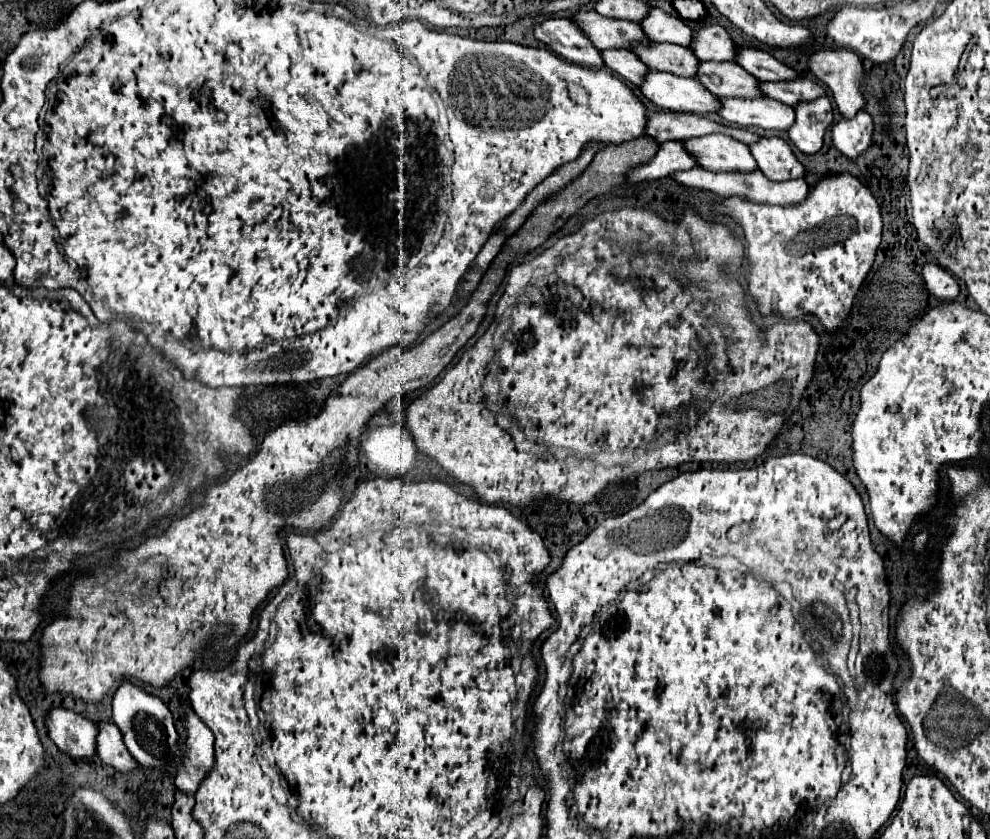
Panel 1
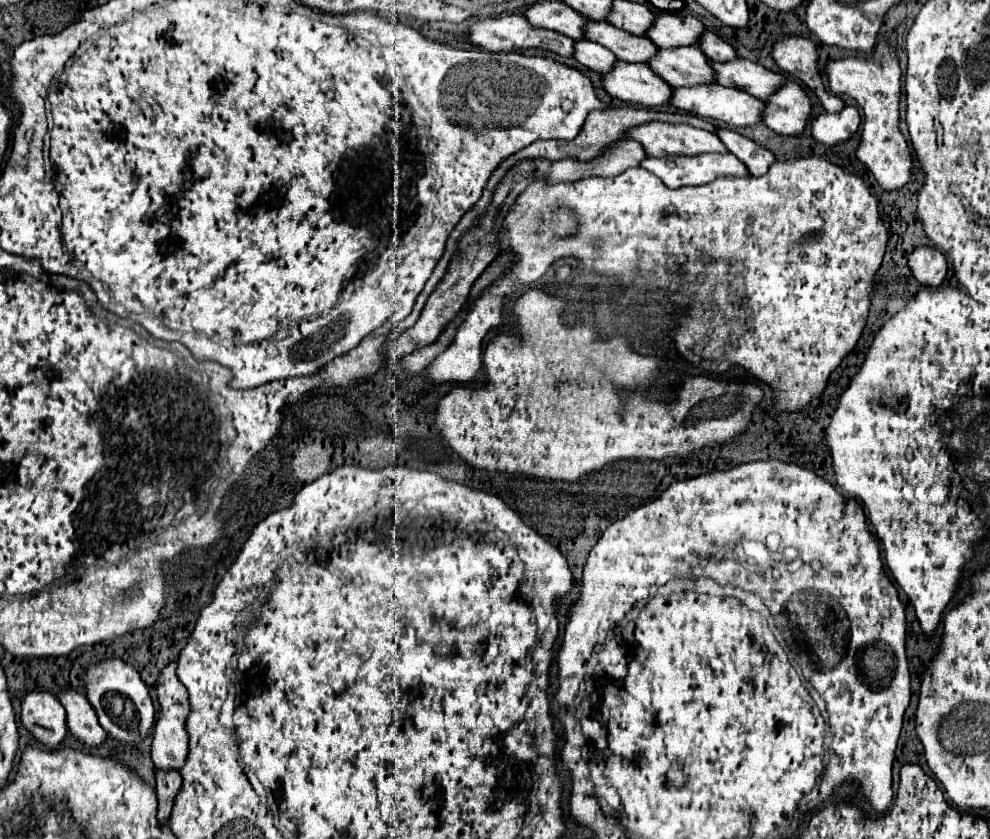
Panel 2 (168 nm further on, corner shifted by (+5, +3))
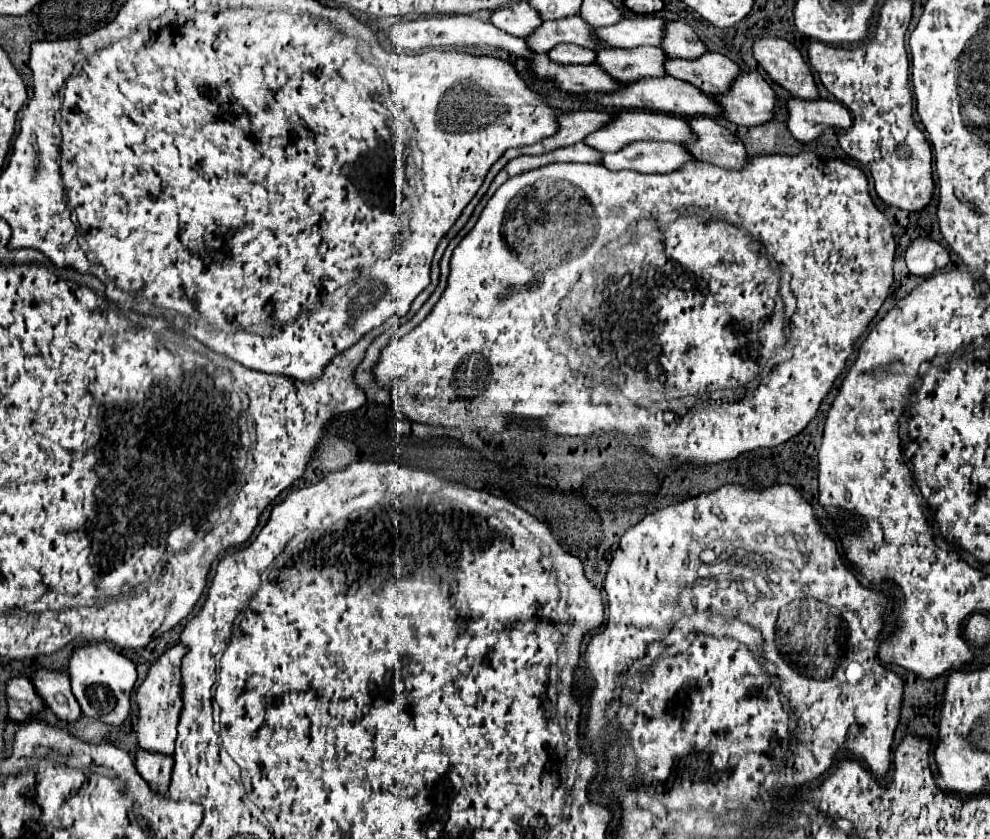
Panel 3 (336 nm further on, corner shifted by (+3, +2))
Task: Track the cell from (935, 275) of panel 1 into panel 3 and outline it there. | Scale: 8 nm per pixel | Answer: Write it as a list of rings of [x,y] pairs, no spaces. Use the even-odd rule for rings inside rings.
[[[917,238],[905,252],[907,268],[913,276],[931,276],[937,270],[945,268],[949,262],[949,252],[927,238]]]

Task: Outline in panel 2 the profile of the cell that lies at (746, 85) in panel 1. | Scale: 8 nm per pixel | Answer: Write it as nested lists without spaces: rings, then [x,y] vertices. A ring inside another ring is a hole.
[[[695,45],[659,49],[647,65],[671,87],[693,87],[697,83],[715,81],[709,59]]]

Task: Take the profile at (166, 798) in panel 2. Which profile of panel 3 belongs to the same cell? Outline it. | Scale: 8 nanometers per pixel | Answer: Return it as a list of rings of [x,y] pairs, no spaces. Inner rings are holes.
[[[137,752],[137,770],[139,774],[149,782],[149,786],[157,794],[167,794],[171,784],[171,772],[173,772],[173,756],[153,754],[153,752]]]

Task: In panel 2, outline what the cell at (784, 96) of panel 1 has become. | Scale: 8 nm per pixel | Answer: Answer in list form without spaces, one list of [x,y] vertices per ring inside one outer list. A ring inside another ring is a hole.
[[[737,57],[729,63],[713,63],[709,61],[709,67],[713,67],[715,81],[723,87],[741,89],[757,99],[767,99],[777,87],[785,81],[781,73],[773,73],[759,63],[747,61],[743,57]]]

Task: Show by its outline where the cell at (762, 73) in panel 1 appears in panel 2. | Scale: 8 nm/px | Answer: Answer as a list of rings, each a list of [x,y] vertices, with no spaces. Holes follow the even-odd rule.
[[[711,31],[701,33],[701,39],[697,41],[697,47],[711,61],[721,61],[723,63],[723,61],[731,61],[731,59],[737,57],[735,49],[729,43],[725,43],[721,37],[711,33]]]

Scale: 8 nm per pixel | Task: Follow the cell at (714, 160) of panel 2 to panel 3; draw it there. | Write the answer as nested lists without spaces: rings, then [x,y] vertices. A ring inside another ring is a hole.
[[[639,142],[629,144],[623,152],[603,154],[603,166],[611,170],[635,170],[643,174],[671,174],[693,162],[693,154],[681,144]]]

